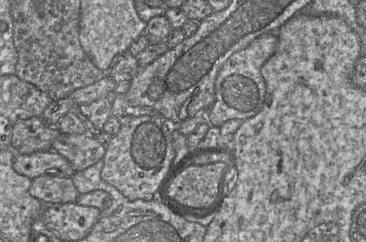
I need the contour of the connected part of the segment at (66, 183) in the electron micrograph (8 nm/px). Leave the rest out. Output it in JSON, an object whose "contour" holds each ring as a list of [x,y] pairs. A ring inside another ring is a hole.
{"contour":[[[41,175],[32,179],[29,193],[48,204],[76,202],[79,192],[71,177]]]}

